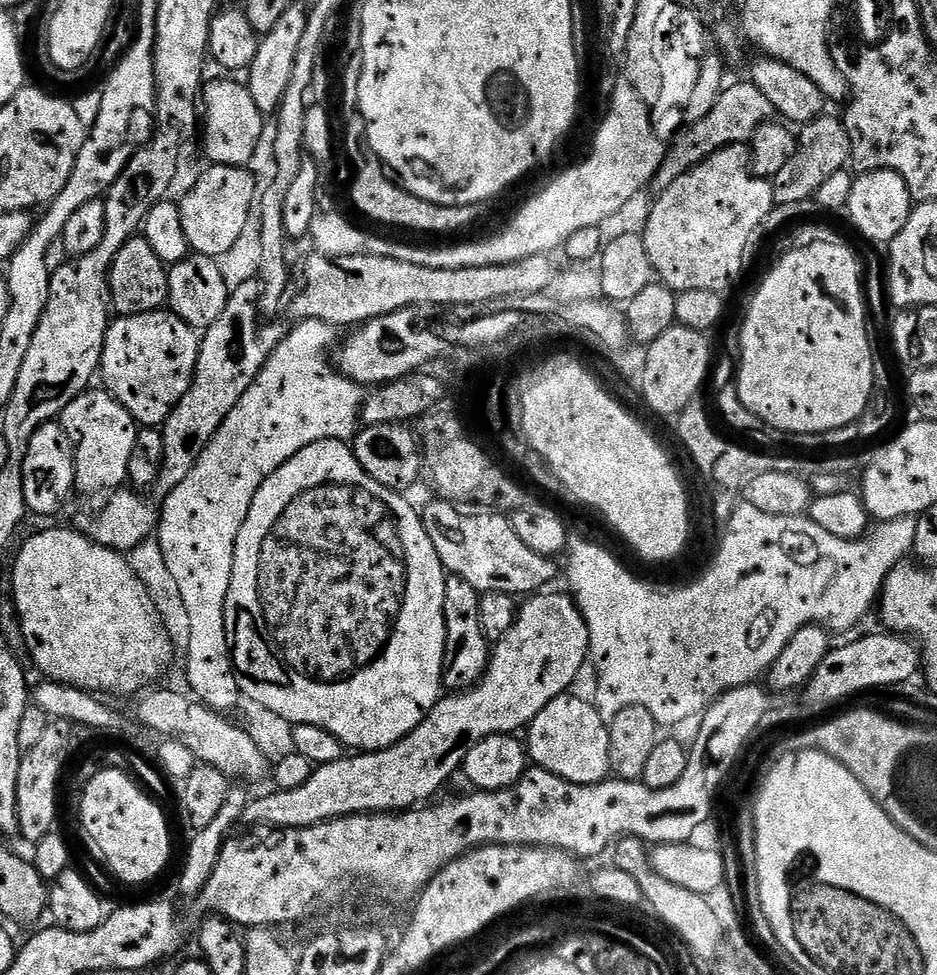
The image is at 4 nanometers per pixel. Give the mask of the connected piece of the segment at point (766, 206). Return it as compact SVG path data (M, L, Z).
M731 144L714 154L710 154L710 158L706 158L698 166L694 166L686 174L682 174L682 178L678 178L678 182L674 182L674 186L670 186L665 192L659 193L655 198L657 199L656 205L653 206L652 213L649 214L648 221L645 222L644 229L642 229L646 254L650 254L652 271L658 277L659 283L671 288L677 294L686 290L714 290L721 294L727 293L727 288L746 269L742 253L745 251L745 245L749 241L750 234L755 232L758 226L761 226L763 219L777 207L775 187L765 177L758 176L752 171L752 150L748 144Z

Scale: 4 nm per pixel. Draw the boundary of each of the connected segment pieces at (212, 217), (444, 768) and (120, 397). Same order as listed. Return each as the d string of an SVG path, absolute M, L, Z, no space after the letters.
M229 164L205 167L197 186L179 202L182 228L186 230L189 249L198 256L219 258L226 254L226 250L230 250L238 242L238 236L248 231L256 192L258 193L256 178L247 167L235 168Z
M545 591L533 594L519 605L514 626L503 638L495 641L490 652L488 671L480 683L467 690L445 695L428 716L404 740L392 748L380 752L360 752L345 755L343 760L321 764L312 773L306 786L298 790L272 790L269 796L260 796L242 812L243 823L248 826L271 826L273 828L305 828L321 824L327 820L337 820L343 816L362 816L365 814L392 814L397 810L412 810L423 805L452 775L457 775L463 765L466 745L474 745L487 736L516 734L527 729L533 718L554 698L565 695L583 670L589 659L590 634L580 612L579 605L571 595Z
M171 310L147 312L137 316L120 316L108 325L105 334L104 353L101 355L99 375L104 375L103 387L115 396L116 401L130 413L140 426L160 426L176 409L180 399L188 393L188 388L196 375L196 363L200 353L201 337L197 329L191 328Z

